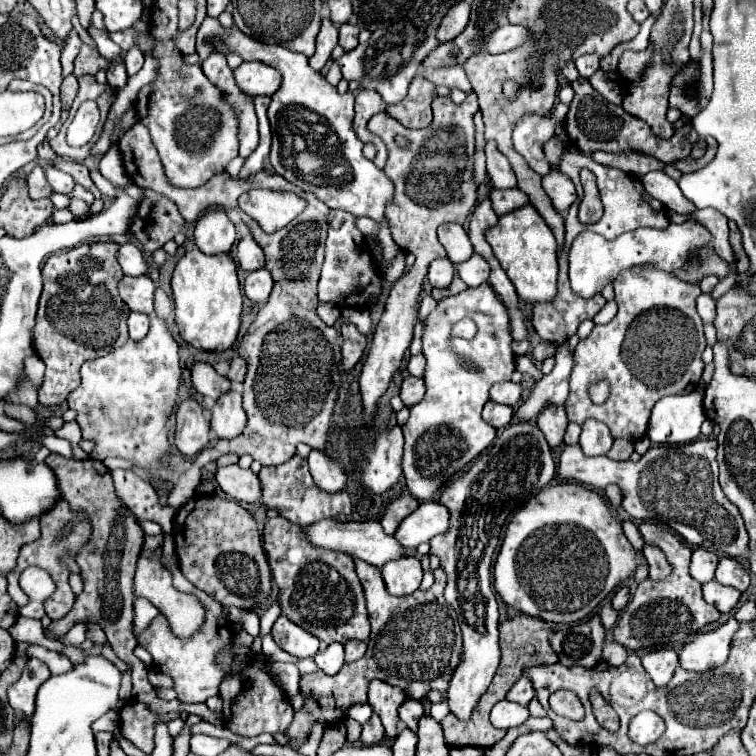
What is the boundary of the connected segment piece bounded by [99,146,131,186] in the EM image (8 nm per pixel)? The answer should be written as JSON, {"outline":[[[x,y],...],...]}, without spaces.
{"outline":[[[111,146],[111,150],[101,158],[101,164],[99,164],[99,170],[101,174],[111,180],[111,182],[117,182],[117,186],[125,186],[125,184],[131,184],[127,174],[125,174],[125,168],[121,164],[121,154],[119,154],[119,148]]]}

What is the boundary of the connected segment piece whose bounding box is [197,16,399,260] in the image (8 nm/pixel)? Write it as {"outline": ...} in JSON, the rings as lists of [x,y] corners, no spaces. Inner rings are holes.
{"outline":[[[205,18],[197,32],[197,52],[199,62],[209,58],[213,52],[239,54],[243,60],[259,60],[277,68],[283,74],[281,88],[273,94],[273,112],[269,112],[273,146],[271,146],[271,166],[283,178],[289,178],[295,186],[305,192],[315,194],[329,208],[345,210],[355,216],[367,216],[379,226],[379,240],[383,244],[383,258],[391,260],[399,252],[393,242],[389,224],[385,218],[385,206],[393,200],[393,184],[387,174],[379,170],[371,160],[363,158],[363,144],[353,132],[355,97],[352,91],[362,89],[358,81],[349,82],[347,94],[337,94],[321,72],[313,70],[305,54],[291,52],[283,46],[261,44],[241,30],[225,28],[217,18]]]}

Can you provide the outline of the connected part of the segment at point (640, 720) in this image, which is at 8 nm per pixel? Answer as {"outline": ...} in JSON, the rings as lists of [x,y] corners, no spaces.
{"outline":[[[639,712],[629,724],[629,738],[641,746],[653,744],[657,738],[661,738],[663,732],[665,724],[661,722],[661,716],[653,712]]]}

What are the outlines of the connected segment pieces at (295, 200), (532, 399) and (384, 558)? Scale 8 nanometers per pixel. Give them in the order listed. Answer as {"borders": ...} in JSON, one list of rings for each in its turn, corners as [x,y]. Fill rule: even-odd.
{"borders":[[[[249,190],[239,198],[239,208],[257,220],[265,232],[277,232],[303,212],[305,200],[291,192]]],[[[569,342],[557,344],[555,352],[555,368],[537,382],[533,394],[525,400],[525,404],[517,410],[521,420],[535,418],[545,404],[563,404],[569,394],[569,376],[575,366],[575,356],[569,348]]],[[[379,516],[375,520],[365,520],[365,522],[321,520],[321,522],[315,522],[313,526],[305,526],[303,530],[305,530],[305,538],[309,538],[309,542],[313,542],[313,546],[321,546],[325,550],[341,550],[343,554],[349,554],[351,558],[359,558],[377,568],[381,568],[389,560],[397,560],[403,556],[401,544],[393,536],[383,532],[383,528],[379,524]]]]}

